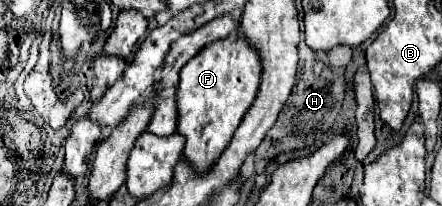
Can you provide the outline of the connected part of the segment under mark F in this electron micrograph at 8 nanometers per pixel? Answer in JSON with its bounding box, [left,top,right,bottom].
[177,38,261,172]

